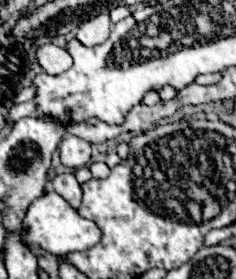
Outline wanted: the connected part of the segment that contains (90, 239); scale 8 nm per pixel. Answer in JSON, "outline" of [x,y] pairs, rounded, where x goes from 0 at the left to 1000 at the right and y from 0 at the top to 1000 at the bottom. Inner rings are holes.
{"outline":[[[195,685],[178,706],[136,720],[136,735],[119,742],[119,763],[102,771],[102,828],[110,828],[102,835],[110,871],[169,878],[178,892],[195,892],[203,907],[246,914],[246,921],[280,921],[305,900],[381,892],[432,849],[415,806],[398,792],[339,778],[331,756],[305,749],[288,735],[288,720],[271,720],[237,685]]]}

